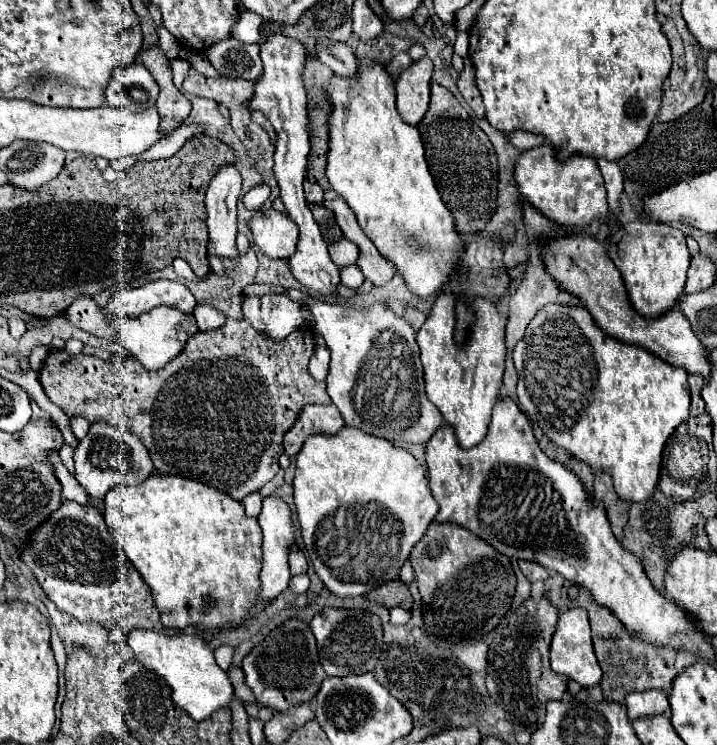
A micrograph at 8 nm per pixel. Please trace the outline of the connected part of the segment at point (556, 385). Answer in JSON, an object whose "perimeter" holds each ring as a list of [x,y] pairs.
{"perimeter":[[[545,305],[529,323],[525,337],[515,345],[513,349],[513,363],[519,375],[519,383],[517,383],[517,397],[519,397],[519,405],[521,409],[529,415],[529,419],[535,419],[539,423],[539,427],[543,429],[543,433],[559,447],[567,449],[571,455],[579,457],[581,461],[585,461],[593,471],[607,471],[613,477],[615,483],[615,491],[621,499],[625,501],[645,501],[647,497],[653,495],[657,483],[659,483],[659,463],[661,463],[661,453],[665,447],[665,441],[669,439],[669,435],[675,431],[677,425],[681,425],[687,417],[689,417],[689,385],[687,385],[687,371],[683,367],[673,367],[669,363],[663,363],[663,359],[651,355],[647,349],[639,347],[639,345],[631,345],[631,343],[623,343],[615,337],[609,337],[607,333],[603,333],[597,323],[593,321],[591,313],[587,313],[585,307],[571,307],[571,305]]]}

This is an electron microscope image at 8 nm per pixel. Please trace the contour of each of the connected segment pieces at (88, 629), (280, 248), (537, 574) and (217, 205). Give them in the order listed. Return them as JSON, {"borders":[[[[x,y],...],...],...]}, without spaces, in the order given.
{"borders":[[[[43,595],[43,603],[49,609],[57,633],[61,635],[61,639],[65,639],[67,645],[87,647],[95,655],[101,653],[101,649],[107,645],[107,631],[103,631],[101,625],[95,625],[95,621],[79,621],[69,613],[59,611],[55,603],[45,595]]],[[[259,211],[251,219],[251,231],[257,247],[273,259],[287,259],[297,249],[299,229],[295,221],[291,221],[291,217],[281,211]]],[[[519,561],[519,567],[521,567],[521,573],[531,581],[531,583],[535,583],[535,581],[545,581],[547,577],[549,577],[549,573],[547,573],[547,569],[543,569],[543,567],[539,567],[539,563],[533,563],[533,561]]],[[[229,165],[229,167],[221,167],[217,171],[217,175],[213,177],[209,189],[207,189],[207,197],[205,197],[205,205],[207,205],[207,227],[209,227],[209,243],[207,243],[207,253],[215,255],[219,259],[229,259],[229,261],[237,261],[237,247],[235,247],[235,237],[237,237],[237,199],[241,193],[241,173]]]]}

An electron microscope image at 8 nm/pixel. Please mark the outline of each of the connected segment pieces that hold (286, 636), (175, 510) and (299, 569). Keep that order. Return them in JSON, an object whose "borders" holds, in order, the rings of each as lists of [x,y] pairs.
{"borders":[[[[287,619],[273,629],[251,649],[241,667],[245,671],[245,683],[251,687],[257,703],[269,705],[275,711],[287,711],[287,707],[313,699],[325,679],[325,671],[317,657],[315,637],[309,625],[301,619]]],[[[151,473],[143,483],[129,487],[129,485],[117,485],[113,487],[107,495],[105,495],[105,523],[109,533],[115,537],[115,541],[125,549],[127,557],[131,559],[131,563],[135,565],[135,569],[141,573],[143,581],[151,587],[151,593],[155,597],[157,609],[161,613],[163,625],[165,627],[177,627],[177,629],[185,629],[187,625],[197,625],[199,635],[203,637],[203,633],[211,627],[219,627],[219,629],[229,629],[229,627],[237,627],[245,621],[249,609],[255,605],[255,597],[259,591],[259,571],[261,571],[261,527],[257,523],[257,519],[251,519],[245,515],[243,505],[227,495],[223,495],[221,491],[215,491],[213,487],[207,487],[203,483],[195,483],[191,479],[183,479],[179,475],[161,475],[161,473]]],[[[297,545],[289,547],[289,571],[291,575],[301,575],[307,571],[307,559]]]]}

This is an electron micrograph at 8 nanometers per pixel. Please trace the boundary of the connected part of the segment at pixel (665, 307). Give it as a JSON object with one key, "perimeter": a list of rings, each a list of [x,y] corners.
{"perimeter":[[[641,217],[611,235],[607,253],[621,271],[629,299],[637,313],[643,317],[659,317],[659,313],[669,311],[677,303],[683,293],[687,265],[691,259],[681,229]]]}

